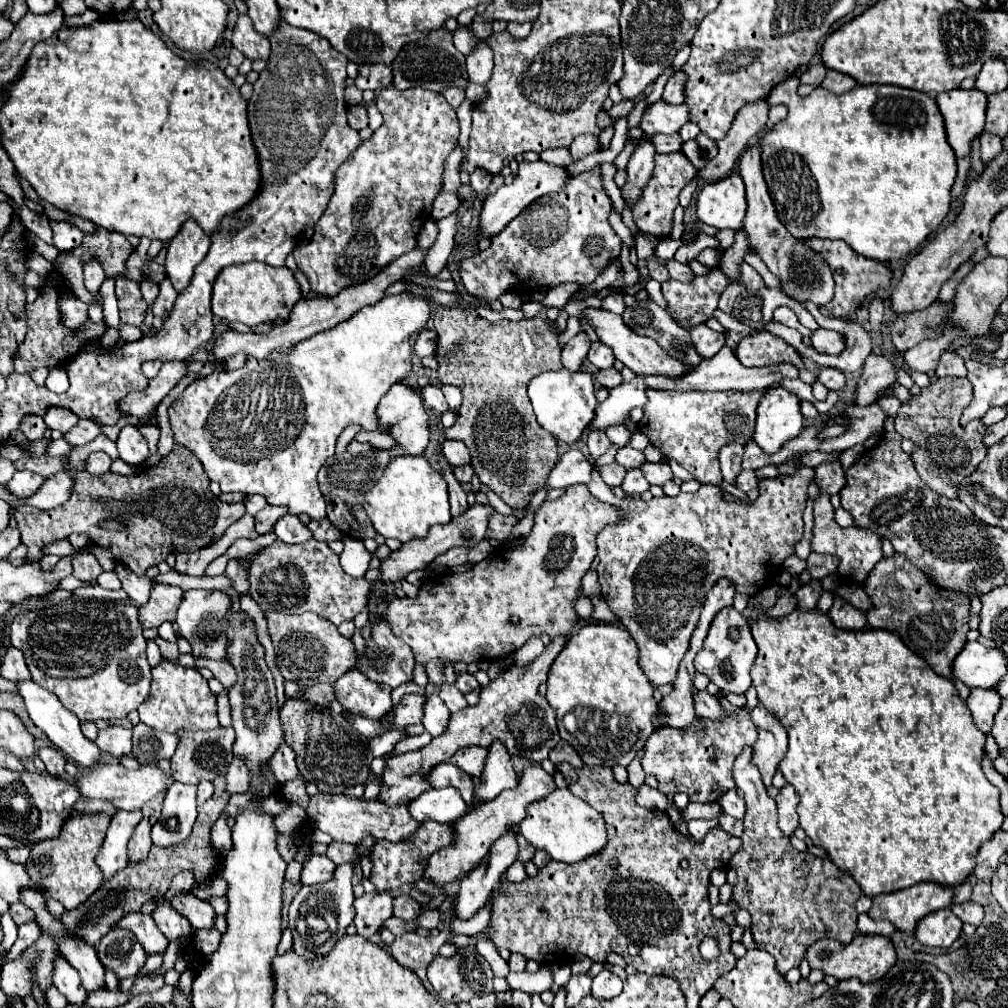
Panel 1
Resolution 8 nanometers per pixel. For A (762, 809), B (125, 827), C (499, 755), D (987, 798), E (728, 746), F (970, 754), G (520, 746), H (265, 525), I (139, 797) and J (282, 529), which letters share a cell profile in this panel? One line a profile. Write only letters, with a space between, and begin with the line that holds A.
A
B
C
D F
E
G
H
I
J

